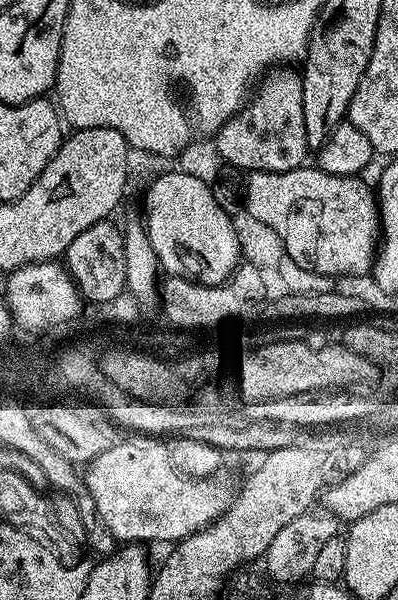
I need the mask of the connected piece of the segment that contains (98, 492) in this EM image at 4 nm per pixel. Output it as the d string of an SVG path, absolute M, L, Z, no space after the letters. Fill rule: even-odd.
M138 435L135 440L130 444L124 444L124 442L118 442L109 448L103 454L96 456L94 460L88 461L87 467L89 468L83 472L83 481L87 486L87 490L90 492L91 497L94 498L95 510L98 512L99 520L105 524L107 530L114 536L117 542L146 542L145 540L181 540L184 538L192 538L202 528L207 528L218 520L220 516L224 516L228 511L235 499L235 487L228 480L227 477L221 476L222 474L214 474L211 476L200 476L194 478L192 476L185 476L179 470L175 470L175 466L171 462L171 454L169 453L168 443L164 439L154 438L152 435Z

